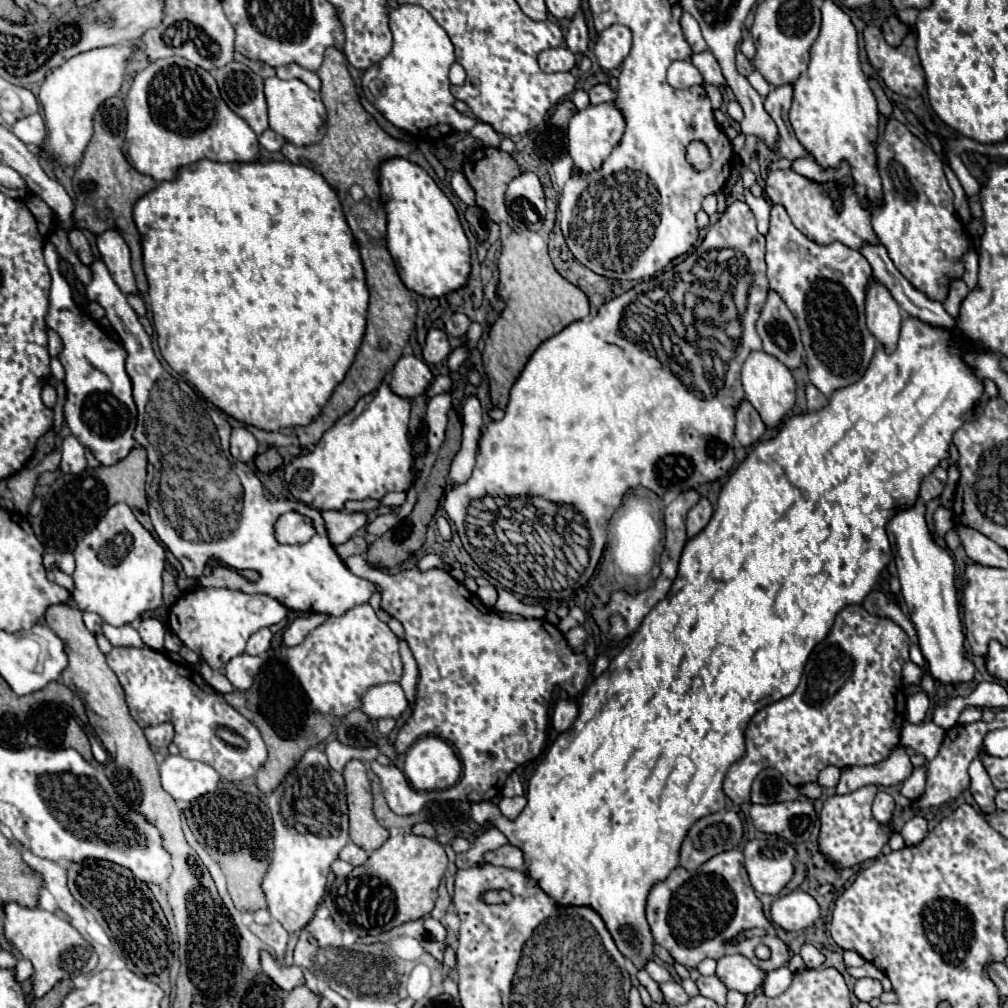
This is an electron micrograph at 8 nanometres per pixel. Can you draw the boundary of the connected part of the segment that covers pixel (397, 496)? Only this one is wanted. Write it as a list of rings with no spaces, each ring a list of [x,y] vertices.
[[[401,491],[401,493],[387,493],[387,495],[381,499],[381,505],[397,507],[397,505],[403,505],[403,503],[405,503],[405,497],[407,497],[407,491]]]

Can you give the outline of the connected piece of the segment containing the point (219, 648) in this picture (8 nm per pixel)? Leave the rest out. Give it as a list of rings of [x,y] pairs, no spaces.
[[[199,587],[193,591],[185,591],[169,613],[169,627],[181,639],[185,647],[197,653],[201,659],[213,667],[221,669],[245,651],[247,639],[261,627],[271,627],[287,617],[287,607],[267,595],[249,595],[243,591],[227,589],[227,587]]]

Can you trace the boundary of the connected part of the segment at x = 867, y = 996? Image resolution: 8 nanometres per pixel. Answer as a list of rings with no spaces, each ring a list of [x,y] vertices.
[[[863,977],[863,979],[857,979],[853,991],[859,1001],[871,1001],[873,997],[879,997],[883,993],[883,987],[881,987],[881,981],[871,979],[871,977]]]

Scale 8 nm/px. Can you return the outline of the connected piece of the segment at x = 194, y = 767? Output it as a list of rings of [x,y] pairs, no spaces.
[[[167,755],[159,765],[159,773],[163,789],[177,801],[193,801],[205,793],[213,793],[219,783],[213,767],[181,755]]]

